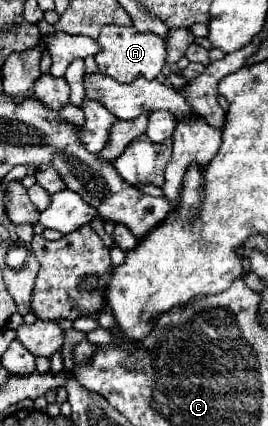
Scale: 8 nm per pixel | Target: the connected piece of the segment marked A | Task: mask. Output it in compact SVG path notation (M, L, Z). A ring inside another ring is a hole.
M105 25L97 39L101 51L95 55L99 71L119 83L135 81L135 77L155 79L165 65L165 41L155 33L139 33L133 27Z

